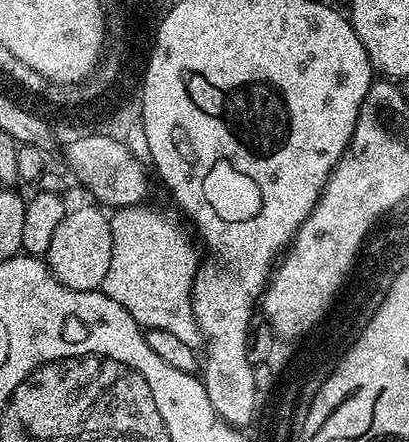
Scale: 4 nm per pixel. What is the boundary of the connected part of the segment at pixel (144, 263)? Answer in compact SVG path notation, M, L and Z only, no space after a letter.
M147 206L119 208L110 216L112 226L112 262L108 265L108 274L104 274L101 291L112 302L120 302L128 314L143 329L168 330L168 334L180 338L195 346L203 343L202 332L198 329L196 314L192 306L194 279L200 267L200 259L194 253L185 234L162 212Z

